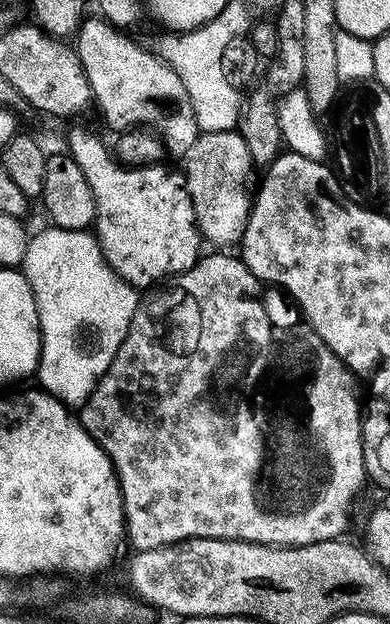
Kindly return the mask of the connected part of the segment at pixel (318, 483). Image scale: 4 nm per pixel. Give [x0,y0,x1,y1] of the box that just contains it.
[80,250,367,552]

